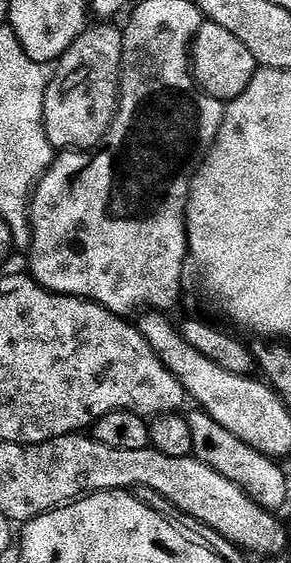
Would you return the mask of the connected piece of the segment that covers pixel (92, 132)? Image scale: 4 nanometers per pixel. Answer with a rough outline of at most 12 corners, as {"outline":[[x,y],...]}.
{"outline":[[101,21],[45,91],[58,152],[100,147],[121,98],[124,30]]}

